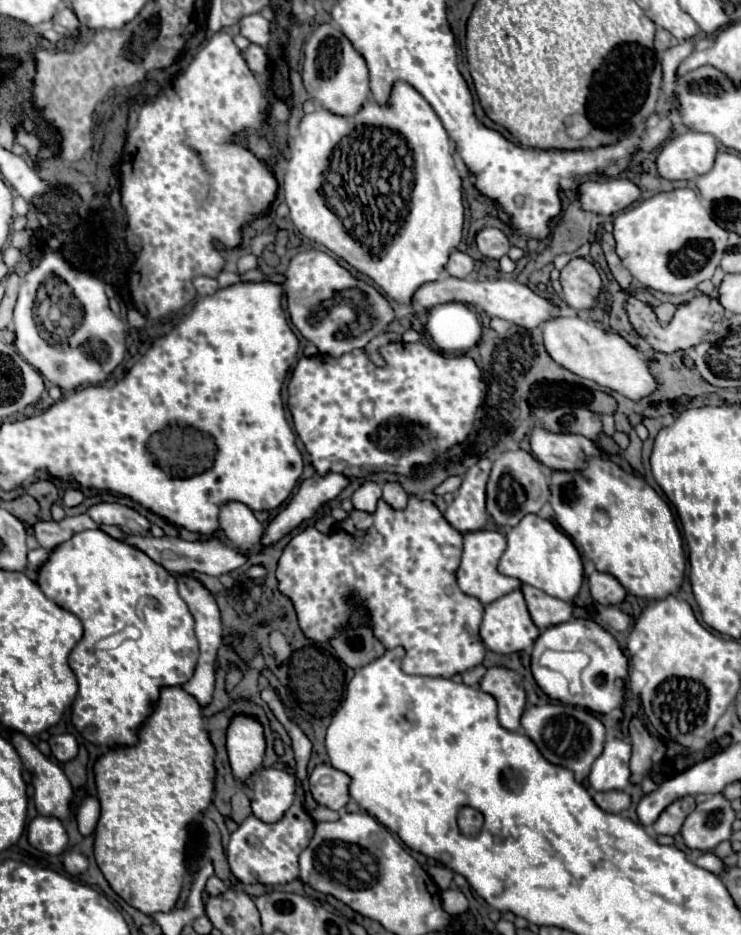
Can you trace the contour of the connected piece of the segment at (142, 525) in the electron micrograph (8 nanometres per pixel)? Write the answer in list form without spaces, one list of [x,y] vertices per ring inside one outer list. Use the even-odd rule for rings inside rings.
[[[97,503],[87,509],[87,515],[95,523],[119,525],[127,535],[149,535],[149,521],[123,503]]]

